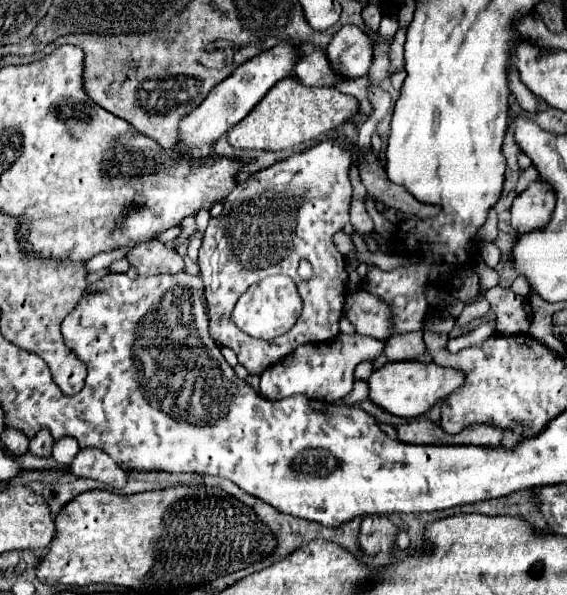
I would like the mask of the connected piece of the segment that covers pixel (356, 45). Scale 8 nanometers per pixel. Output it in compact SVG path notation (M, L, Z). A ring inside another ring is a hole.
M343 25L327 45L329 61L335 73L347 79L359 79L367 75L373 63L373 49L375 43L371 33L359 29L357 25Z

